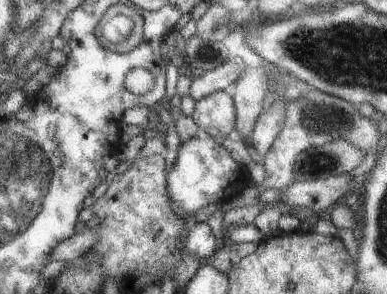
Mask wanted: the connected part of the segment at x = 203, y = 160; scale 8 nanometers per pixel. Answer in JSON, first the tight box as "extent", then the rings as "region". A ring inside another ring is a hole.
{"extent":[165,137,249,219],"region":[[[197,137],[197,139],[189,139],[187,143],[181,143],[181,147],[177,149],[177,155],[173,159],[171,169],[167,171],[165,177],[165,189],[167,195],[171,199],[171,203],[177,205],[177,209],[181,211],[181,219],[187,217],[195,217],[195,213],[203,207],[207,207],[209,203],[217,203],[221,207],[231,205],[231,195],[237,191],[241,193],[245,187],[249,187],[249,177],[243,171],[241,165],[237,165],[229,153],[225,153],[219,145],[213,143],[211,137]]]}

